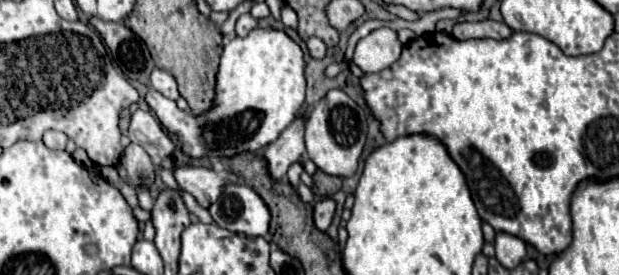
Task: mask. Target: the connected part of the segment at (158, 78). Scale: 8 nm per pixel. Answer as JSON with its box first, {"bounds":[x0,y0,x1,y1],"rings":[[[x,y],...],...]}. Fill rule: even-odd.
{"bounds":[151,69,179,101],"rings":[[[155,69],[151,73],[151,87],[157,89],[159,93],[163,93],[165,97],[177,101],[179,99],[179,89],[177,89],[177,81],[173,79],[173,75],[169,75],[163,69]]]}

